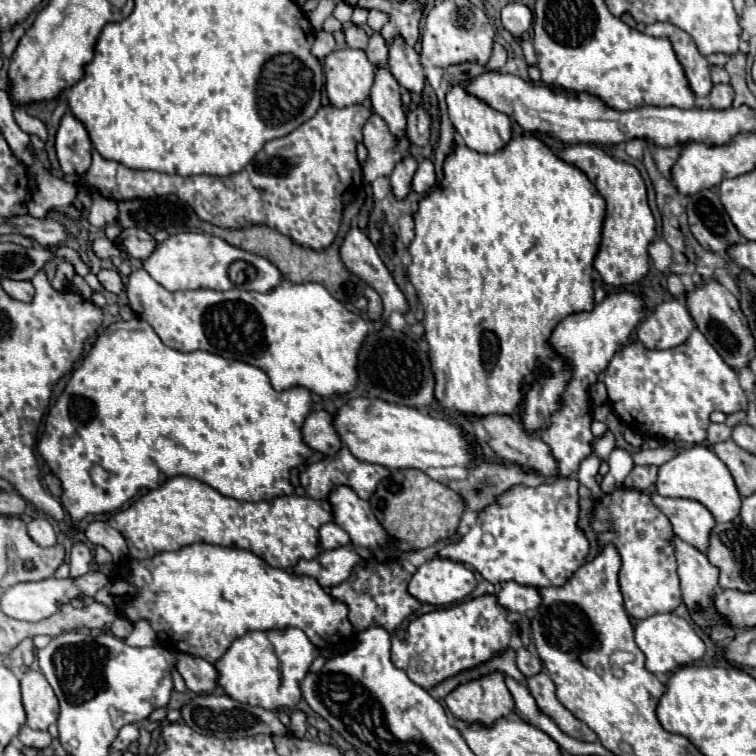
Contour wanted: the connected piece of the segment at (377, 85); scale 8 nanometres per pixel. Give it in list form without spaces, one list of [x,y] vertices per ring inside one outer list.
[[[375,65],[371,103],[373,103],[373,111],[383,117],[383,121],[389,125],[393,135],[397,137],[405,135],[405,111],[401,105],[399,83],[395,81],[395,77],[387,67]]]

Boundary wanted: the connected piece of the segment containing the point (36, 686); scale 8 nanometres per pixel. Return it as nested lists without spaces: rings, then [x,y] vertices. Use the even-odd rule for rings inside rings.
[[[23,673],[21,697],[27,713],[27,725],[31,729],[47,729],[57,721],[59,703],[51,685],[41,673]]]

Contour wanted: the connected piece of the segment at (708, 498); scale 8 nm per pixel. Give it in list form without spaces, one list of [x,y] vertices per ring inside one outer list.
[[[691,445],[681,451],[677,457],[669,459],[659,467],[659,477],[655,481],[655,489],[663,497],[687,497],[703,503],[717,523],[731,521],[739,515],[741,497],[737,493],[735,481],[725,467],[725,463],[705,445]]]

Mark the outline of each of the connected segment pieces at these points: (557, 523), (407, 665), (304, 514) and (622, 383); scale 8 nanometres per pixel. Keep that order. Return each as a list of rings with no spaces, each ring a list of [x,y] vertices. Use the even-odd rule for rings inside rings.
[[[555,479],[551,485],[541,487],[513,487],[509,493],[505,493],[497,503],[483,509],[477,517],[475,527],[467,535],[461,537],[461,541],[453,545],[443,545],[439,549],[439,557],[447,557],[453,561],[461,561],[475,571],[479,571],[487,581],[491,583],[505,583],[505,581],[517,581],[521,585],[529,587],[561,587],[567,583],[567,577],[575,573],[581,565],[587,563],[589,555],[589,541],[579,527],[579,495],[577,495],[579,481],[577,479]],[[489,533],[493,537],[493,543],[483,543],[483,535]]]
[[[481,595],[459,605],[425,613],[409,623],[403,637],[393,637],[391,661],[423,689],[431,689],[449,677],[487,663],[495,653],[509,649],[511,637],[521,635],[517,621],[507,621],[509,611],[495,595]]]
[[[179,475],[159,489],[149,491],[131,507],[111,515],[109,523],[125,537],[129,555],[137,561],[203,541],[209,545],[245,549],[275,569],[291,569],[299,559],[315,559],[321,553],[319,527],[331,519],[331,505],[323,499],[283,495],[273,501],[243,503],[223,497],[193,477]]]
[[[693,329],[685,343],[665,351],[651,351],[639,341],[625,345],[609,361],[603,383],[623,425],[631,429],[637,425],[667,441],[703,443],[713,411],[735,413],[747,409],[747,397],[737,373],[707,343],[699,329]]]

